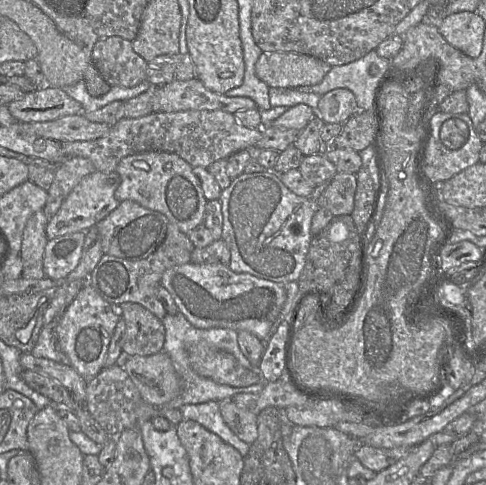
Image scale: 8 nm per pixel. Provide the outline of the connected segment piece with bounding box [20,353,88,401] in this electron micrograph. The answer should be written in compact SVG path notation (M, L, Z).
M22 353L20 364L39 374L47 375L61 383L76 401L86 401L87 381L70 365L46 358L38 358L31 353Z

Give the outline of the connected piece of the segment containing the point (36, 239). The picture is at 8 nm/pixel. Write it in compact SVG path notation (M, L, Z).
M43 210L34 213L27 221L23 232L20 257L22 259L22 277L43 279L43 257L49 241L46 235L48 219Z

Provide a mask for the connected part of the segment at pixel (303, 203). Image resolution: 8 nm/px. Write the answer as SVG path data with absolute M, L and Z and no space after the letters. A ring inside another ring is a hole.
M274 170L246 174L234 178L219 198L223 215L222 239L230 250L228 267L235 273L248 273L282 285L297 281L306 262L312 234L312 217L320 208L310 197L296 195L288 189Z

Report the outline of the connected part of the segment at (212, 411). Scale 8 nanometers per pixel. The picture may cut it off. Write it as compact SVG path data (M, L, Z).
M208 401L199 404L188 404L180 408L184 420L196 421L207 430L218 435L223 441L233 446L243 457L248 454L250 444L240 440L224 422L220 403Z

